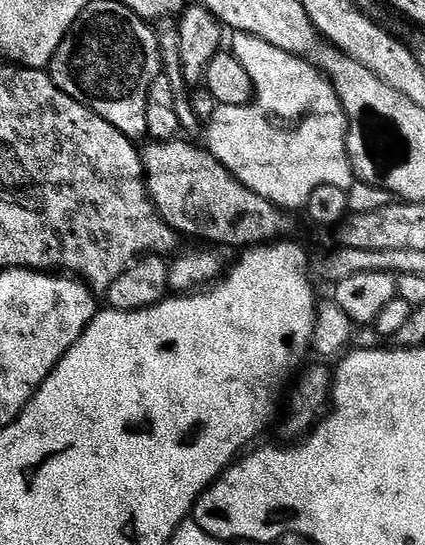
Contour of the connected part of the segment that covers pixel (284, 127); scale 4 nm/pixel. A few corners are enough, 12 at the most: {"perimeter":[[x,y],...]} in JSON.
{"perimeter":[[251,34],[249,106],[218,106],[208,149],[295,212],[348,191],[346,113],[317,66]]}

